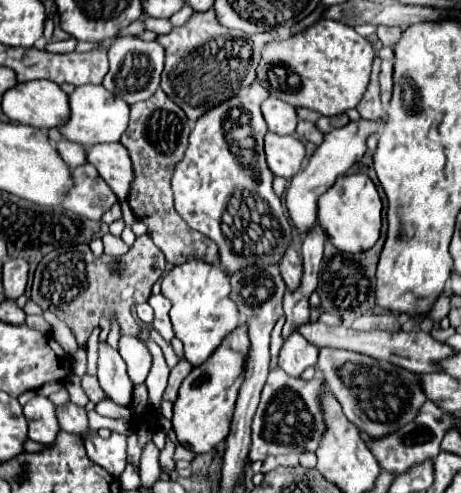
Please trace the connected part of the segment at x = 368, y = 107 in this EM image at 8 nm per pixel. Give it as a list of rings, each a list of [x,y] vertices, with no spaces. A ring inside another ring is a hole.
[[[376,57],[374,61],[374,67],[372,67],[372,77],[370,77],[370,85],[360,101],[360,105],[356,107],[360,117],[362,119],[368,119],[368,121],[384,121],[386,113],[384,113],[384,107],[378,99],[378,73],[380,73],[380,59]]]

